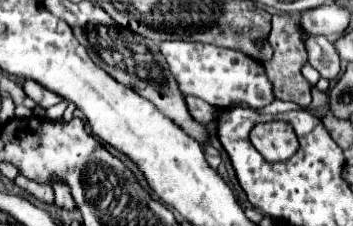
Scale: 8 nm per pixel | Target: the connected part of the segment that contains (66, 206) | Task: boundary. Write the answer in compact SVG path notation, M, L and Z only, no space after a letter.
M58 182L52 186L54 188L54 194L56 194L56 206L62 208L62 210L74 210L74 200L70 198L70 190L68 186L58 186Z

